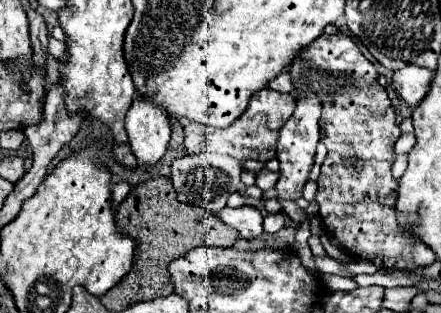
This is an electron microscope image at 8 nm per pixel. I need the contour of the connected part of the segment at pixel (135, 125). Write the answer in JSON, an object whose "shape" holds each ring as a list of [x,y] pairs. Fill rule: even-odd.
{"shape":[[[136,97],[128,109],[126,133],[138,165],[156,165],[170,141],[170,119],[160,107],[152,107],[150,99]]]}

